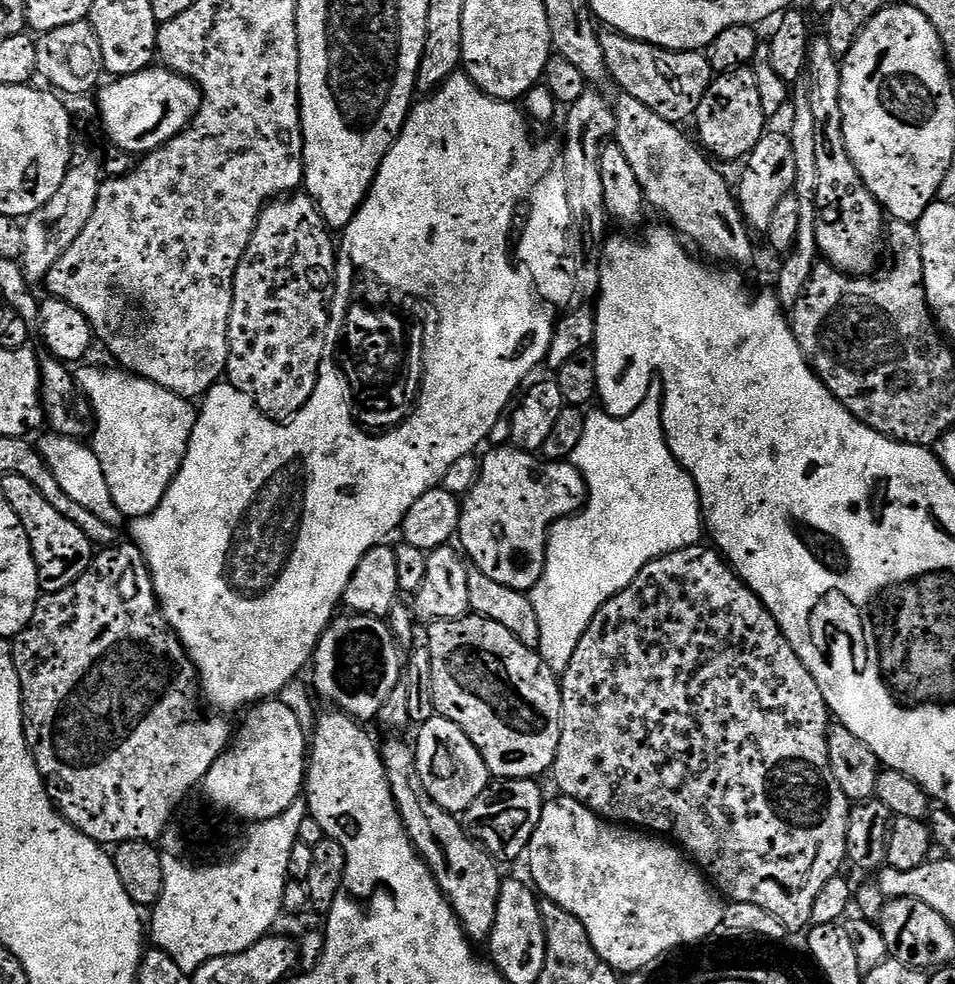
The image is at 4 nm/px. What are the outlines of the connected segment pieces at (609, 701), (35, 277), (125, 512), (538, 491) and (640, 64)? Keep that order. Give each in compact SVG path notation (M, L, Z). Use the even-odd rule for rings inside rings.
M703 543L692 544L689 548L679 548L652 560L636 575L634 582L630 582L630 586L608 599L594 614L574 650L574 658L570 658L570 666L562 674L561 741L558 742L550 776L560 787L559 795L574 798L601 820L667 838L691 857L701 873L729 901L764 909L787 931L805 931L811 925L818 894L832 877L839 875L842 864L847 861L847 836L852 823L852 802L838 785L830 766L828 703L822 690L818 690L818 682L814 682L810 670L802 658L798 658L794 646L790 646L760 597L752 593L751 588L736 575L736 569L715 547L704 547Z
M92 136L80 137L73 143L72 160L65 178L56 194L37 211L29 215L23 223L24 250L20 262L24 270L26 282L35 286L47 277L51 266L54 266L83 226L89 221L97 204L98 190L104 180L102 174L103 154L96 150L96 140Z
M86 365L79 367L80 373L77 371L74 379L83 395L85 392L96 418L90 447L97 458L99 471L106 478L112 503L123 517L149 516L161 504L166 490L181 468L196 425L197 409L187 397L176 395L123 369L113 368L114 370L105 371L98 366Z
M496 448L479 465L479 480L463 497L458 529L459 547L463 555L472 559L471 567L488 576L493 582L510 590L531 593L542 578L548 553L548 534L557 520L576 515L588 502L588 484L571 462L549 463L539 455L522 448Z
M611 30L604 32L599 35L599 40L605 56L606 71L623 93L640 100L666 121L682 124L695 115L714 79L714 66L705 53L698 50L673 52Z

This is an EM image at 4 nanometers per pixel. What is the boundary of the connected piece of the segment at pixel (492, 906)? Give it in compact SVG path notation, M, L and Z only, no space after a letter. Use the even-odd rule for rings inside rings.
M390 736L384 742L381 741L380 749L384 768L387 770L388 785L407 836L419 855L427 861L469 937L478 942L480 939L487 939L495 924L502 883L497 861L472 840L465 832L463 823L453 813L439 808L425 810L421 789L408 783L408 780L419 777L416 747L410 740Z

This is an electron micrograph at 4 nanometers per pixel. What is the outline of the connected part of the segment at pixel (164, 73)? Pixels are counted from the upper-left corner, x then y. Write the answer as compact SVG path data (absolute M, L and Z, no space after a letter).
M149 66L108 83L98 94L98 112L104 132L118 149L134 156L147 155L183 132L203 100L192 81L163 66Z

